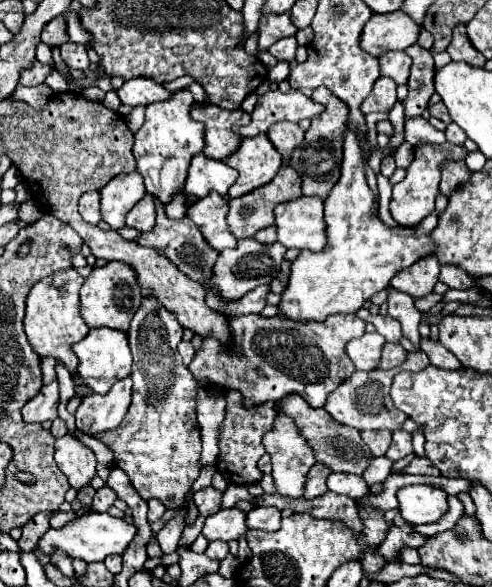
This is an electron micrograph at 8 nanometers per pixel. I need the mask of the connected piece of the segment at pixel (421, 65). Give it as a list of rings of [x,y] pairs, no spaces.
[[[413,44],[405,50],[405,54],[411,56],[413,66],[411,66],[411,76],[409,76],[409,94],[403,100],[405,104],[405,118],[411,116],[421,116],[423,110],[427,108],[427,102],[431,98],[431,94],[435,92],[435,64],[433,64],[433,56],[429,50],[421,48],[419,44]]]

